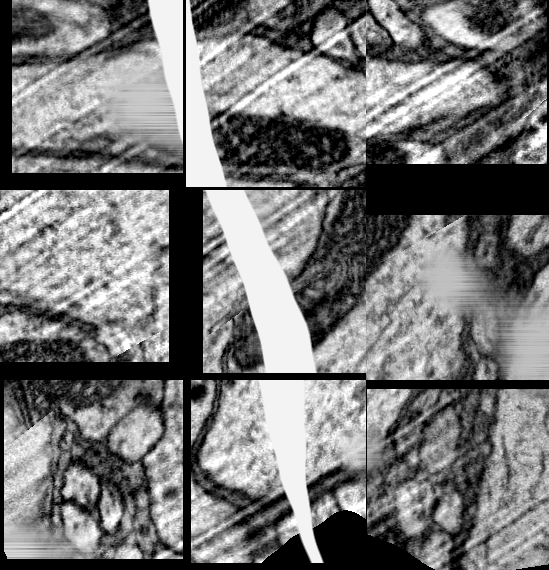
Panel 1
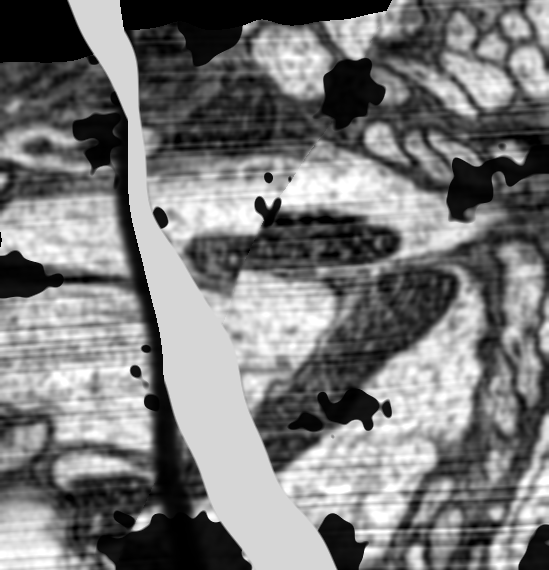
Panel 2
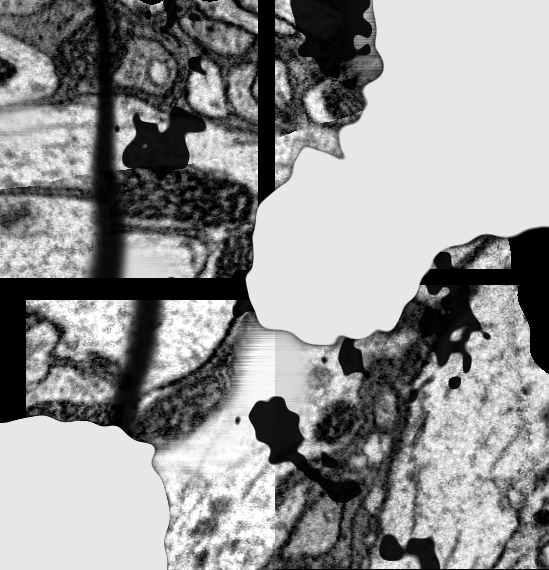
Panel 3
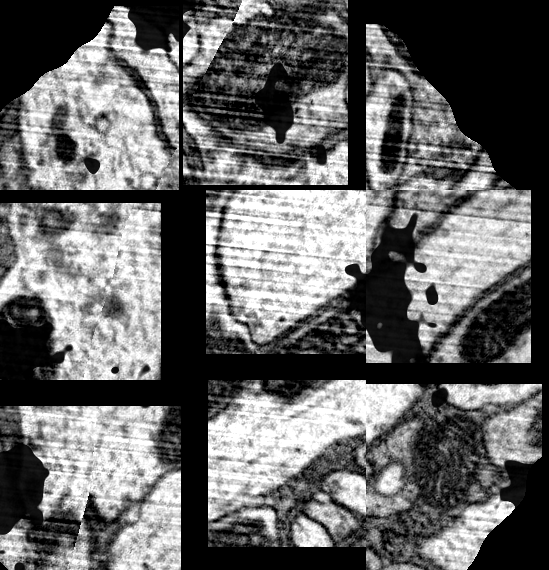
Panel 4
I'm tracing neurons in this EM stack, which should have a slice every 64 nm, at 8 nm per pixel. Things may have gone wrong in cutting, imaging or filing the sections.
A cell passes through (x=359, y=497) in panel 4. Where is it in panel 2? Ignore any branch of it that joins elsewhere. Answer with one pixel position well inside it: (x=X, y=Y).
(x=380, y=140)

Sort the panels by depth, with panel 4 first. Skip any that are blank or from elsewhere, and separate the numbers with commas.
4, 3, 1, 2

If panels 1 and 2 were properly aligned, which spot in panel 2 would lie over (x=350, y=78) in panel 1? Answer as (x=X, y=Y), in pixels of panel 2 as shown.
(x=403, y=176)

